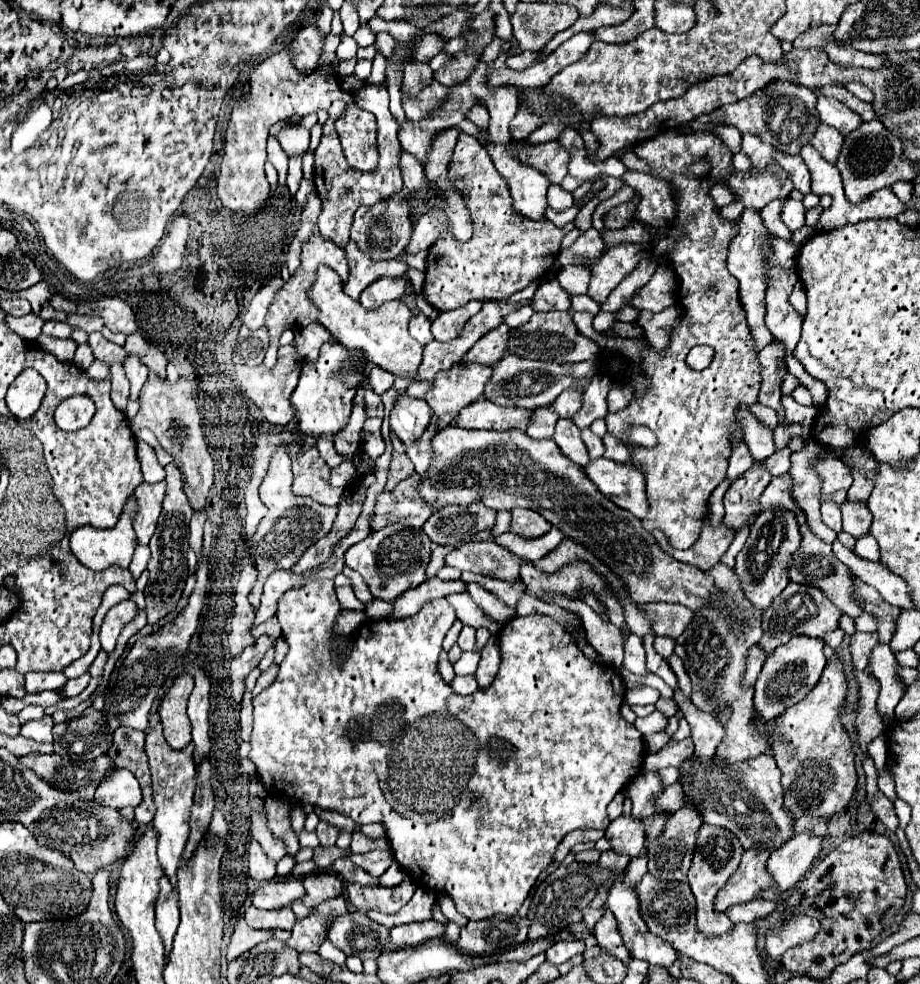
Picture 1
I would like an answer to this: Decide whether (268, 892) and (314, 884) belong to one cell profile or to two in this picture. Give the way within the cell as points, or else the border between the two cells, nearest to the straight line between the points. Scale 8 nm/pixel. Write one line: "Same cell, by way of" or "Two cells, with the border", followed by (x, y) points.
Two cells, with the border (291, 908), (291, 905), (294, 904), (295, 901), (300, 901), (305, 896), (306, 891), (302, 880)

